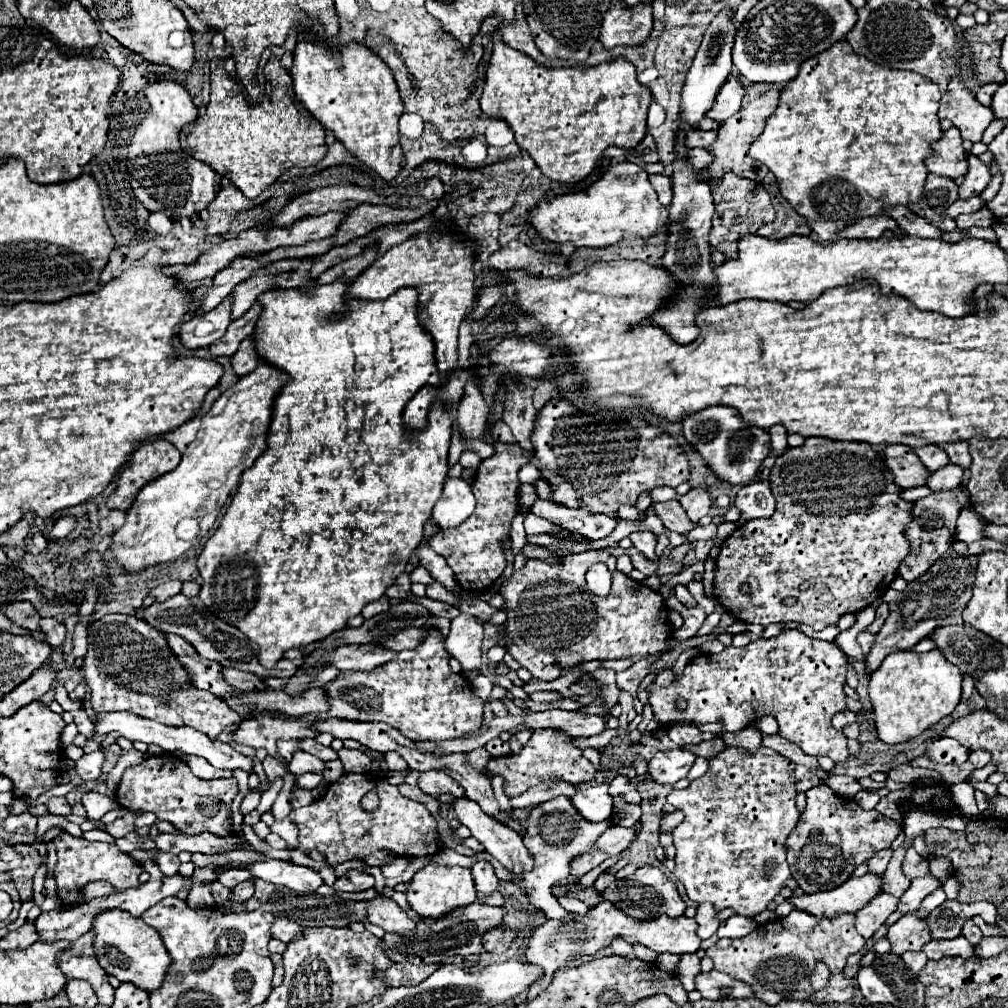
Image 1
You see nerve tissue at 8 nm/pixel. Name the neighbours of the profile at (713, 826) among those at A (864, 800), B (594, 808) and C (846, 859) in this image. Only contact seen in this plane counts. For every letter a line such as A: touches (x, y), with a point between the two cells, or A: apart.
A: apart
B: apart
C: touches (785, 847)

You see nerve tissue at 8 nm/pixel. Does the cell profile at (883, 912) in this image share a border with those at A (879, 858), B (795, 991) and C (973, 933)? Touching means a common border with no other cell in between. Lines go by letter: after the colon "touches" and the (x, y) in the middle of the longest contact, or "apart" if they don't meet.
A: apart
B: touches (857, 930)
C: apart

